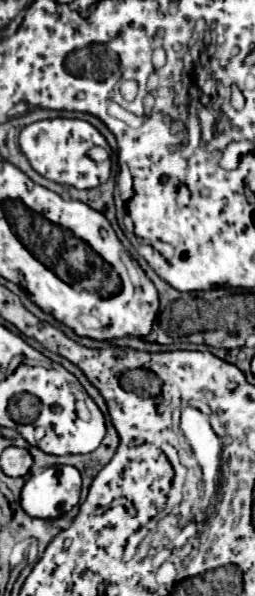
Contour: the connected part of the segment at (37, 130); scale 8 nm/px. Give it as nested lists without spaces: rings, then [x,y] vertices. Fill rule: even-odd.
[[[45,119],[45,121],[31,123],[21,131],[19,145],[21,145],[21,151],[25,153],[25,157],[29,159],[31,167],[39,175],[43,175],[49,181],[61,183],[61,185],[69,185],[75,189],[93,189],[93,187],[105,183],[111,175],[109,161],[97,163],[87,157],[87,151],[93,145],[101,145],[101,147],[109,149],[107,141],[83,141],[81,129],[71,131],[71,119]]]

